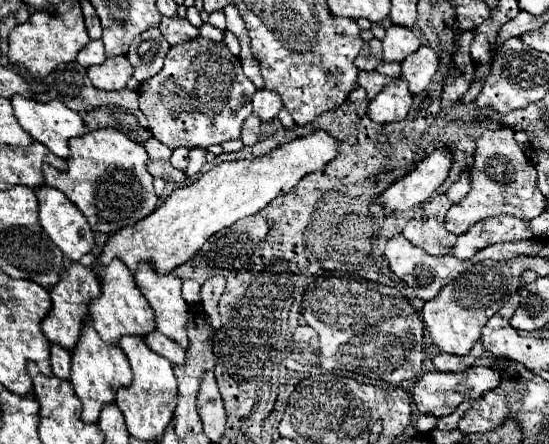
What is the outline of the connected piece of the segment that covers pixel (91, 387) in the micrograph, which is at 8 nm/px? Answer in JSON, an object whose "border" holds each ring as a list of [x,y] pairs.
{"border":[[[90,321],[82,323],[80,339],[78,339],[76,347],[70,351],[70,355],[72,355],[70,383],[74,387],[74,393],[82,401],[82,421],[84,423],[96,423],[102,405],[116,399],[116,389],[122,385],[130,385],[132,373],[130,373],[128,359],[120,347],[104,343],[98,337],[98,333],[92,329]]]}

